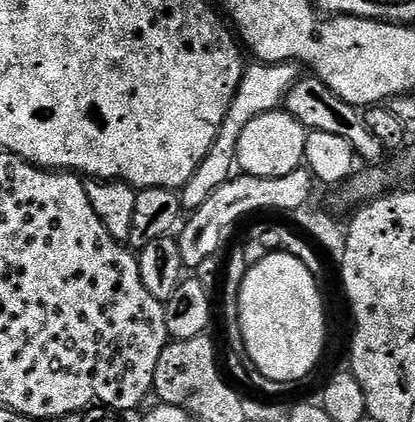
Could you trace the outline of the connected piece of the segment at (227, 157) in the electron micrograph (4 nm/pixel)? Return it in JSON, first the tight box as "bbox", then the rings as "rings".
{"bbox":[179,60,301,212],"rings":[[[256,60],[245,69],[238,92],[230,104],[226,120],[206,160],[202,162],[198,172],[184,186],[184,189],[179,191],[180,204],[185,211],[191,212],[202,208],[202,204],[206,204],[206,200],[210,200],[210,196],[214,196],[214,192],[218,188],[222,188],[222,184],[226,184],[229,178],[233,177],[234,171],[237,169],[238,140],[241,138],[242,132],[245,131],[246,124],[250,124],[250,120],[254,120],[266,112],[281,109],[286,96],[295,88],[301,77],[301,67],[291,62],[261,62]]]}

